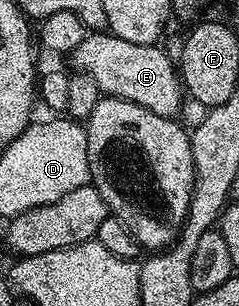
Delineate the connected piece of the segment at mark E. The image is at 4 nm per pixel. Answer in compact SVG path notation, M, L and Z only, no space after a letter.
M102 30L85 34L82 45L71 51L71 59L77 72L94 77L105 96L137 103L142 109L150 109L150 113L158 113L158 117L171 119L179 116L182 84L178 67L173 56L171 59L160 45L122 41L122 37Z

